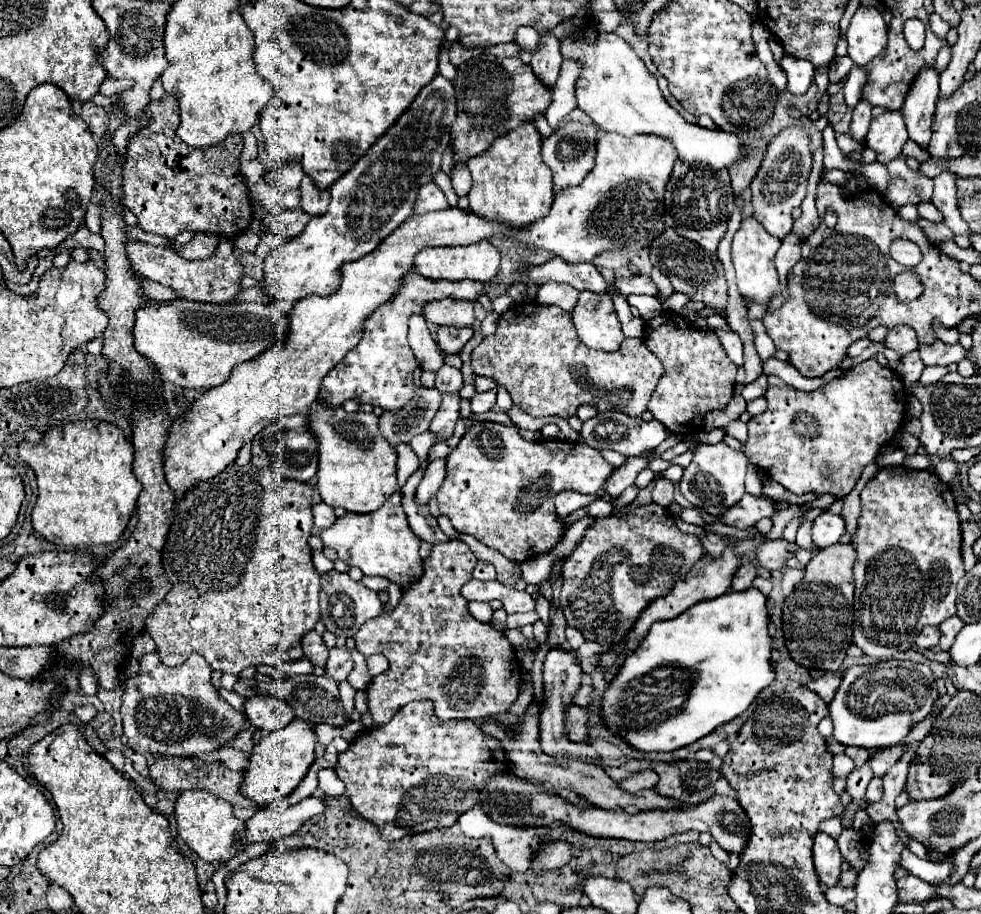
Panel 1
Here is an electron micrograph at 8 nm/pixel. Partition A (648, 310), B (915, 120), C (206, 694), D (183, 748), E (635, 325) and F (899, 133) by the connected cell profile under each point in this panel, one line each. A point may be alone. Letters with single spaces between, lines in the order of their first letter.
A
B
C D
E
F

